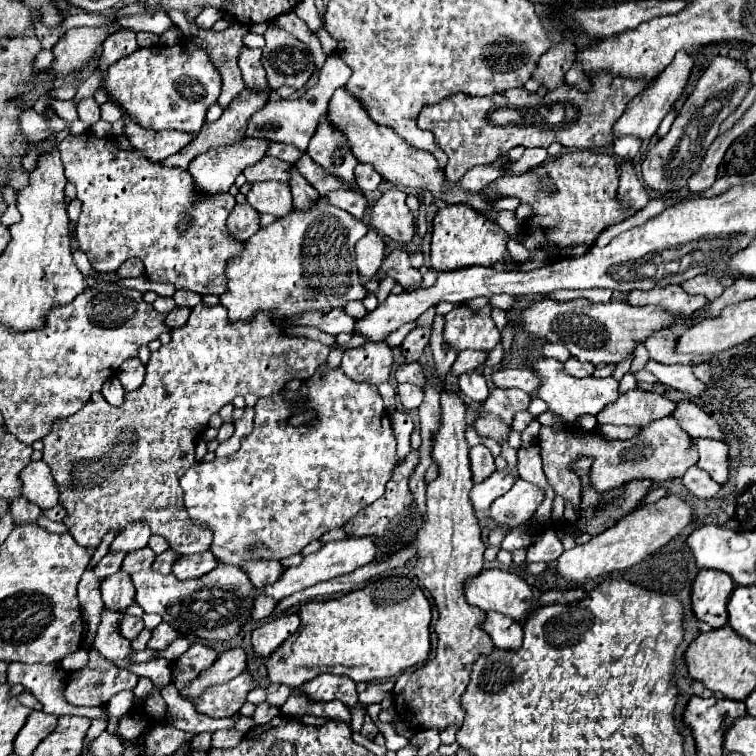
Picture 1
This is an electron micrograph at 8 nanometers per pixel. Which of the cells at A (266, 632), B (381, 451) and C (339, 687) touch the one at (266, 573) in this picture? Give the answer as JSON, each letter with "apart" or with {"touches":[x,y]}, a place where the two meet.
{"A":"apart","B":{"touches":[260,559]},"C":"apart"}

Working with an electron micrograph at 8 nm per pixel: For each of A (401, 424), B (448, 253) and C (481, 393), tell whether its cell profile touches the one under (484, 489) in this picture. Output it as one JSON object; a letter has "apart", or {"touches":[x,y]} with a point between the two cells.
{"A":"apart","B":"apart","C":"apart"}

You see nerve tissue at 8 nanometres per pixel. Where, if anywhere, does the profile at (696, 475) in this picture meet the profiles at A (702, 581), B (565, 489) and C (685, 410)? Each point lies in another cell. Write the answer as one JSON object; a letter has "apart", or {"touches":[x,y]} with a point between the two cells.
{"A":"apart","B":{"touches":[688,470]},"C":"apart"}

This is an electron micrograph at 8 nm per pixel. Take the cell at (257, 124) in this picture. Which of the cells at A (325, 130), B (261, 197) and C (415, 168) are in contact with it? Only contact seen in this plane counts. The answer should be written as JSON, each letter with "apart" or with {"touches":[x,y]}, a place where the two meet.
{"A":{"touches":[314,130]},"B":"apart","C":{"touches":[332,96]}}

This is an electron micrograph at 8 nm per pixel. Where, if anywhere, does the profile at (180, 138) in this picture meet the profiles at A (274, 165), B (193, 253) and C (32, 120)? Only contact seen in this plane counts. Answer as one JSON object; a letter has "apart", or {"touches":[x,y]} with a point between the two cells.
{"A":"apart","B":{"touches":[145,155]},"C":"apart"}

